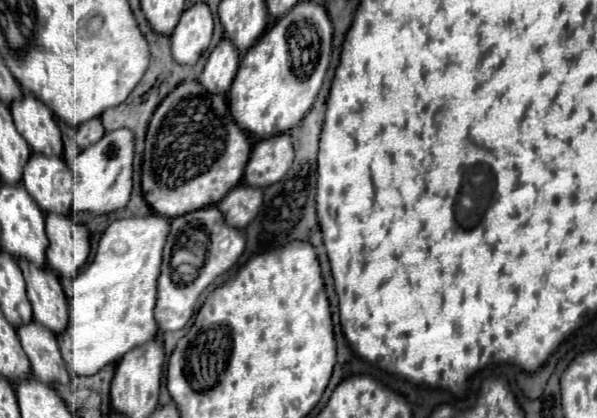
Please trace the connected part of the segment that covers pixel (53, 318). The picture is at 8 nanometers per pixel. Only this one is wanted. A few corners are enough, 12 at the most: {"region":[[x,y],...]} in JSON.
{"region":[[20,260],[32,318],[57,339],[68,324],[58,276]]}

